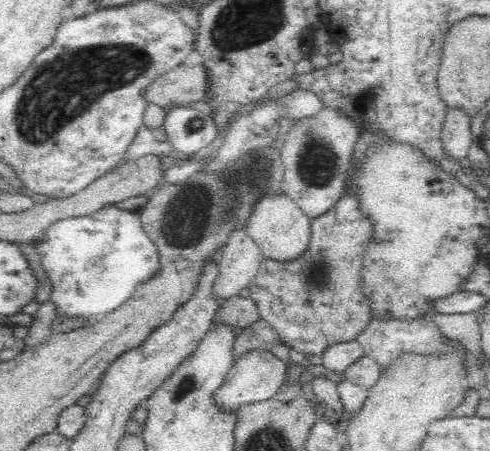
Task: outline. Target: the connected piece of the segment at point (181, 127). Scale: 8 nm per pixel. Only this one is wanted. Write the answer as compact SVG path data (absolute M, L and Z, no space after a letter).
M178 106L165 115L163 121L167 141L174 148L174 155L189 157L210 145L218 135L216 124L202 111Z

